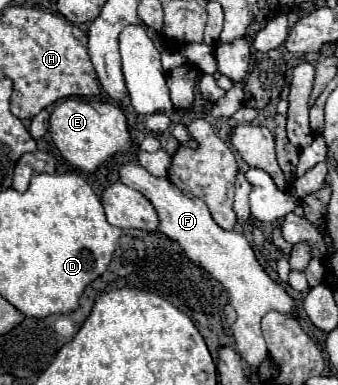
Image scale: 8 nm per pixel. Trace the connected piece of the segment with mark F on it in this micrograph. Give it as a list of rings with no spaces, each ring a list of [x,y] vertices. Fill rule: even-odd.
[[[139,163],[123,165],[119,171],[119,179],[125,185],[133,187],[135,191],[143,193],[153,203],[153,207],[157,209],[159,219],[161,219],[159,231],[163,235],[167,235],[169,239],[177,241],[181,245],[181,249],[185,251],[185,255],[193,263],[201,265],[211,277],[215,277],[227,289],[231,305],[237,311],[237,321],[233,323],[233,337],[237,343],[237,353],[251,367],[259,367],[267,359],[267,347],[265,347],[265,339],[261,335],[261,319],[269,311],[279,311],[279,313],[285,313],[285,315],[297,319],[299,311],[295,307],[293,297],[283,289],[281,283],[277,283],[275,279],[271,279],[265,273],[265,269],[259,265],[255,251],[249,245],[249,241],[245,239],[245,235],[241,235],[237,231],[221,229],[213,221],[207,205],[199,197],[177,189],[169,179],[151,175]]]

